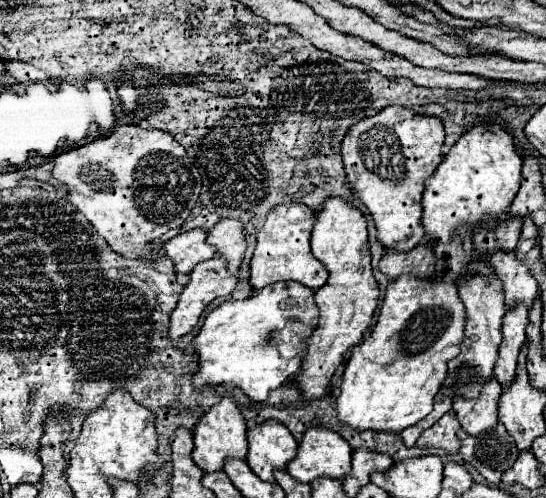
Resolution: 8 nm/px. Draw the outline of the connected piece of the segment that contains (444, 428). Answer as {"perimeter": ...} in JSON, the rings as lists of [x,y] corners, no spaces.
{"perimeter":[[[450,411],[438,423],[424,431],[424,435],[416,441],[416,447],[440,447],[446,453],[456,453],[460,449],[460,439],[456,435],[458,429],[460,423],[456,419],[456,413]]]}

